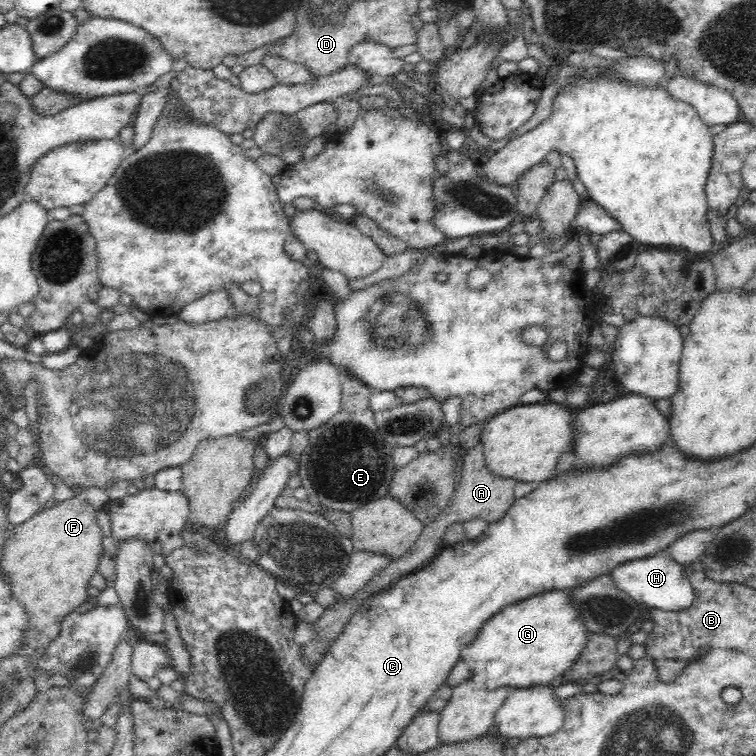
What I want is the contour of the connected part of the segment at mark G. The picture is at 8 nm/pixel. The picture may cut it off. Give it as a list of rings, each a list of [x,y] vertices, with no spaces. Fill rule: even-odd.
[[[550,590],[546,593],[524,598],[506,605],[500,612],[487,620],[477,637],[462,649],[462,658],[471,668],[471,679],[477,688],[494,690],[500,686],[530,688],[538,684],[546,685],[561,680],[561,676],[575,663],[588,642],[588,629],[579,610],[573,604],[570,590]]]

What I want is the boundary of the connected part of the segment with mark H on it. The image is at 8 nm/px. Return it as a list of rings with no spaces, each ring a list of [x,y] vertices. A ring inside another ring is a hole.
[[[665,551],[650,557],[639,558],[613,568],[609,575],[618,589],[624,590],[636,602],[644,602],[652,609],[678,611],[690,608],[695,599],[694,588],[686,574],[688,566],[676,562]]]

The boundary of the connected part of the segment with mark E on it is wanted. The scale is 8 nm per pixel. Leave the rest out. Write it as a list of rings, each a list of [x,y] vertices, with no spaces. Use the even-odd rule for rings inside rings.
[[[347,370],[340,373],[340,382],[342,387],[340,412],[334,414],[328,422],[311,429],[308,446],[300,456],[299,476],[303,488],[310,495],[311,502],[321,508],[348,513],[376,498],[387,496],[398,468],[391,458],[390,447],[382,443],[376,433],[374,411],[369,405],[370,395],[374,392],[373,388],[351,376]]]

